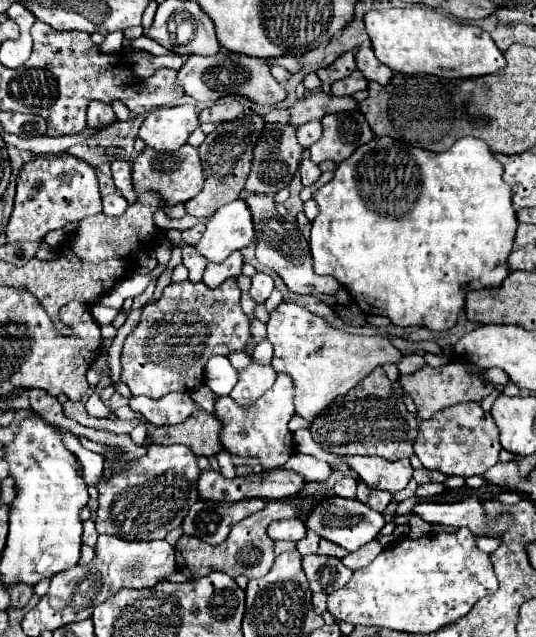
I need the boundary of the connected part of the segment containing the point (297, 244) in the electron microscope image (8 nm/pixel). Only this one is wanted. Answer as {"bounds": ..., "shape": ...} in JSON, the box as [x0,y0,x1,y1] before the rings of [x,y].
{"bounds":[243,191,341,295],"shape":[[[245,191],[243,199],[253,215],[255,237],[257,237],[257,259],[263,265],[271,267],[291,291],[305,293],[305,295],[315,295],[315,293],[333,295],[337,289],[341,289],[341,285],[333,277],[323,277],[323,275],[313,273],[307,239],[301,235],[297,225],[289,223],[285,217],[281,217],[277,213],[277,203],[273,201],[273,197],[263,195],[263,193],[247,193]]]}

